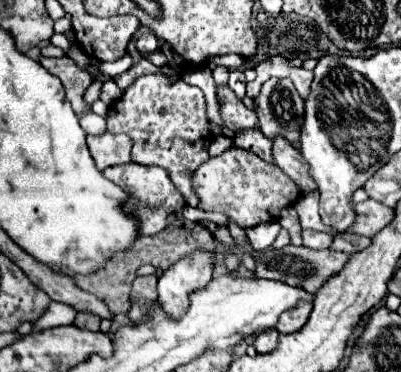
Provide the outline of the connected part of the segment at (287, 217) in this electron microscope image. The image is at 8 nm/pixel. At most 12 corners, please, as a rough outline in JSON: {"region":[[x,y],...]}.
{"region":[[293,208],[281,212],[279,224],[295,246],[301,244],[301,226]]}

